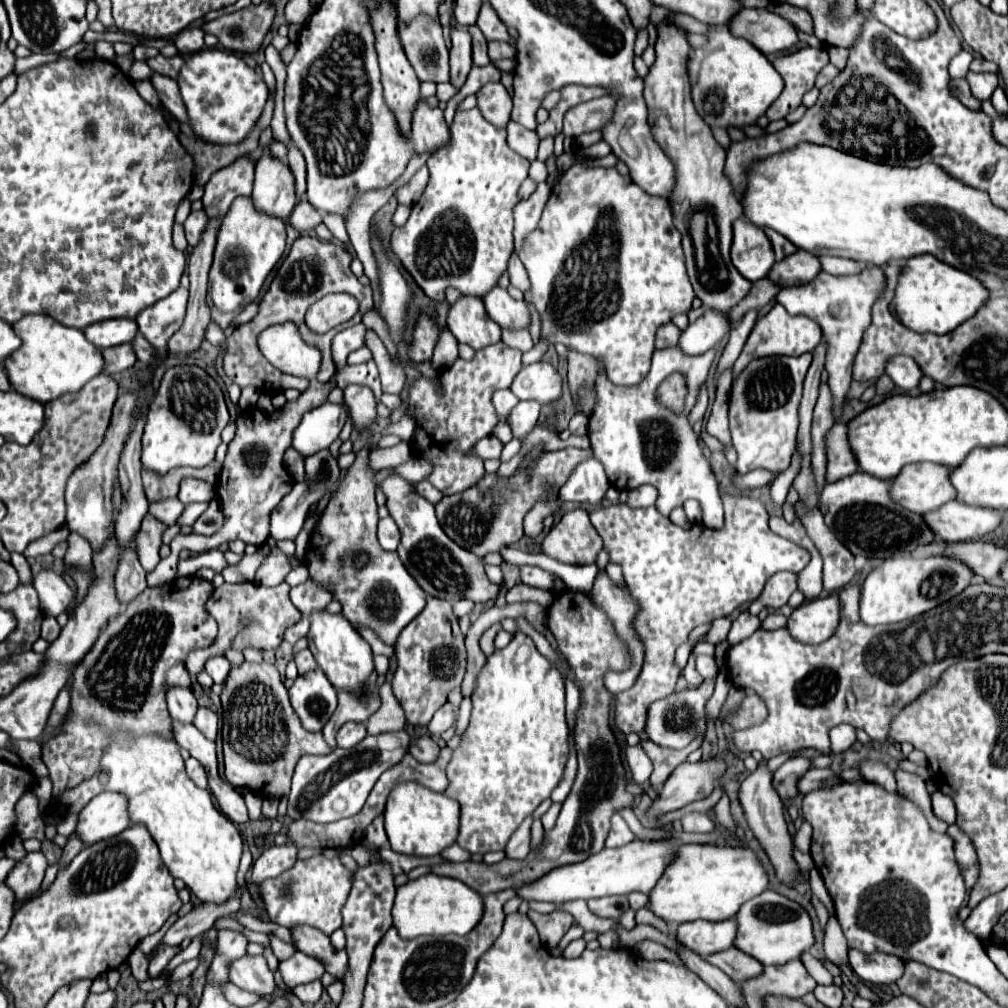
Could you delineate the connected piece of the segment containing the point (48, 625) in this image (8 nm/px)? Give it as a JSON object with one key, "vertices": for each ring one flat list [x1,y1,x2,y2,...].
{"vertices":[[45,616,41,623,40,637,49,643,54,642,60,635,61,627,58,627,56,618]]}

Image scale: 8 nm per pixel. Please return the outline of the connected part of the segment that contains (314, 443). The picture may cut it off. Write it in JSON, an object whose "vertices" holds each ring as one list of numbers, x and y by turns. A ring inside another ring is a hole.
{"vertices":[[326,403,304,413,300,425,292,433,292,449,308,457,316,451,328,449,346,423,346,407]]}

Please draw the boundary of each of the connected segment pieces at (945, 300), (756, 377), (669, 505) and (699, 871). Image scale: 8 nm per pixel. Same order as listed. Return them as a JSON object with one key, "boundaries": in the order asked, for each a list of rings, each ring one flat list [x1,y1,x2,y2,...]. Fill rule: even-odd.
{"boundaries":[[[918,255,904,263,892,305,898,321,908,329,918,333,930,331,936,335,946,335,966,319,974,317,990,297,992,293,970,273,946,265,934,255]],[[804,353,800,357,758,357,752,359,748,367,744,367,744,371,732,381,728,419,732,445,738,451,738,473,748,473,758,467,764,467,774,473,788,469,798,433,798,407,802,397,802,383,810,361,812,353]],[[676,347,654,351,648,377,634,389,612,385,606,377,603,361,598,359,598,377,596,377,598,405,596,413,592,413,588,423,588,437,592,451,596,453,596,457,600,457,600,461,604,461,606,475,618,491,632,491,634,487,644,483,654,485,658,489,656,509,660,509,660,513,664,513,666,517,674,507,680,507,686,499,696,499,700,501,704,513,702,523,708,527,720,525,720,521,724,519,724,511,718,497,716,477,710,469,710,461,702,453,698,435,694,433,688,415,698,395,698,385,706,381,712,359,714,359,712,349,700,357,682,357,682,353],[672,373,682,373,686,377,688,395,682,413,674,413,656,399,656,389]],[[690,843,680,847,680,859,664,871,664,877,660,877,656,889,652,889,650,909,666,923,678,925,694,919,726,921,732,919,748,899,768,889,768,881,766,867,750,847]]]}

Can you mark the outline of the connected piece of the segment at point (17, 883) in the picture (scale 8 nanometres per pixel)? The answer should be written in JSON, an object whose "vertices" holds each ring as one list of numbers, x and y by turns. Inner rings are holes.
{"vertices":[[40,851,28,853,20,863,16,863,16,867,10,871,6,879,6,885,16,893,18,903,24,903,32,899,36,893,40,893,46,867,48,865]]}

